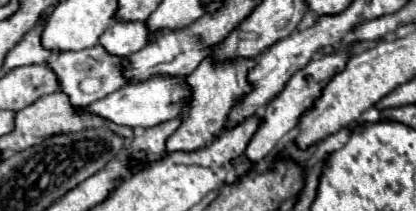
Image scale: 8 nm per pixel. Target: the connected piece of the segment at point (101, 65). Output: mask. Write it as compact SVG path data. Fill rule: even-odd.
M102 45L84 49L84 51L64 51L48 65L58 75L60 89L70 97L72 105L90 105L128 83L124 77L124 69L128 67L128 57L112 55Z

